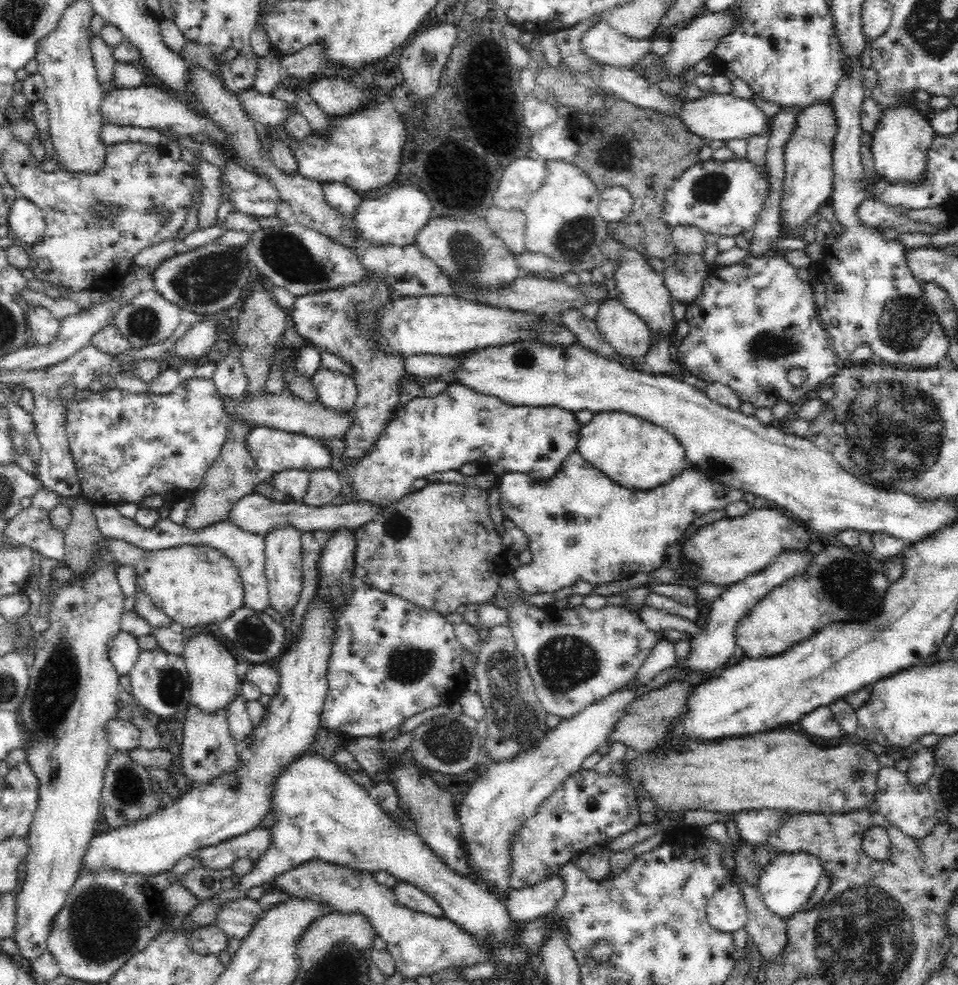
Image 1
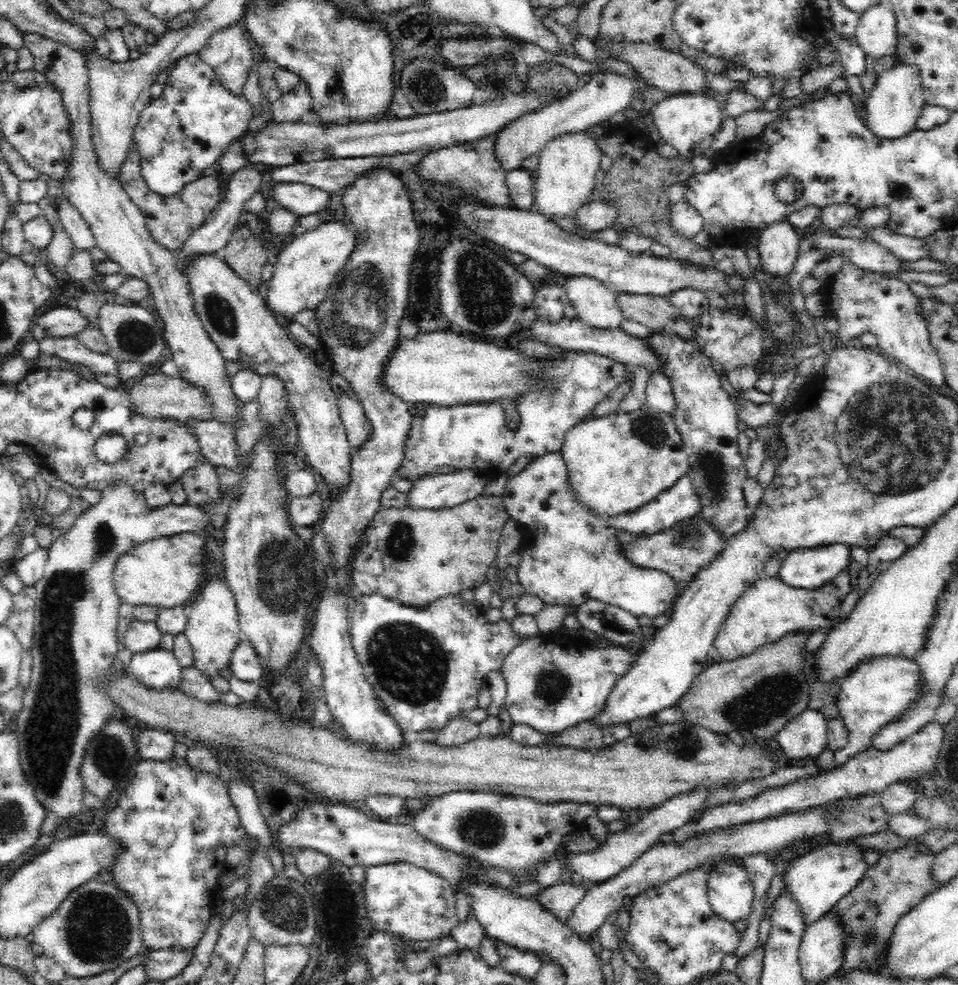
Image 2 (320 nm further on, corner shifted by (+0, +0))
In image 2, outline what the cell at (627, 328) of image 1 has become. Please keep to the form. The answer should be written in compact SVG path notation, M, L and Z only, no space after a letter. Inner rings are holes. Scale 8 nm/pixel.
M584 276L567 278L562 287L582 322L598 330L620 329L624 317L616 302L616 292Z

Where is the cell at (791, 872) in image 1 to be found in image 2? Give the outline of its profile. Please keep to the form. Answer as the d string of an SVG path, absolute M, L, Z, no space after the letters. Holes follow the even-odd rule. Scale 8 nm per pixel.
M832 844L812 849L801 858L796 858L788 866L788 870L783 876L784 889L782 894L798 905L806 927L821 920L832 906L836 906L837 902L862 880L862 876L869 867L864 862L863 851L860 850L860 847Z

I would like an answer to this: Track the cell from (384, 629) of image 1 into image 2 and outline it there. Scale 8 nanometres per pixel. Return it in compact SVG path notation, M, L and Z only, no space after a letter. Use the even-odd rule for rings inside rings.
M380 593L359 594L349 606L349 631L363 675L409 737L425 730L438 731L464 709L476 707L478 691L485 686L488 672L498 670L506 655L524 639L512 632L504 618L489 622L474 600L466 602L460 596L446 596L426 606L411 607Z

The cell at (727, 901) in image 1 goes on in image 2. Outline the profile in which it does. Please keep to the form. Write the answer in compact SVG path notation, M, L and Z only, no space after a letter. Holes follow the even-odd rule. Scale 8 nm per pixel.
M734 862L721 863L707 883L710 907L726 923L739 923L751 914L754 888L746 870Z

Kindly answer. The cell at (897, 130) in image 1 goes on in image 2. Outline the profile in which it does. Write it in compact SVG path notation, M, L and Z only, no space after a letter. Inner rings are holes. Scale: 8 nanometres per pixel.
M895 63L890 70L877 74L876 86L865 102L866 126L884 140L896 140L914 132L921 110L925 106L920 77L909 64Z

